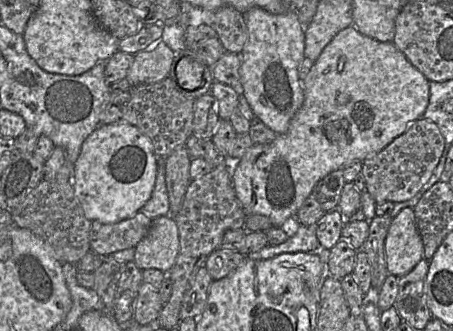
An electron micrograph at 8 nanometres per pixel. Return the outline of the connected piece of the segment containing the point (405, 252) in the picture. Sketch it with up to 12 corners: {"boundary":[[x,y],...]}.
{"boundary":[[413,208],[392,220],[385,239],[389,274],[408,274],[423,259]]}

